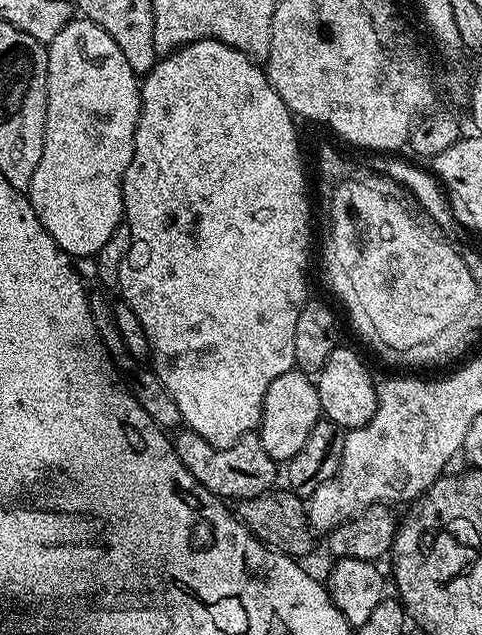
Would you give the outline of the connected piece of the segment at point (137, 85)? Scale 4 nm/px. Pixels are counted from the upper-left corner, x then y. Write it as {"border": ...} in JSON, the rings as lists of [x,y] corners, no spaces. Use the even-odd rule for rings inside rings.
{"border":[[[86,17],[72,18],[69,25],[65,25],[65,29],[61,29],[61,33],[57,33],[57,37],[53,37],[53,41],[47,47],[47,124],[45,125],[45,149],[41,153],[41,165],[37,165],[37,173],[33,173],[33,181],[31,182],[31,190],[29,198],[31,200],[31,208],[37,213],[37,217],[41,221],[41,225],[45,225],[45,229],[49,233],[49,237],[53,237],[53,241],[57,241],[57,245],[66,255],[78,257],[78,255],[88,255],[94,257],[99,254],[101,245],[105,245],[105,241],[109,241],[109,236],[113,234],[113,229],[117,229],[119,223],[124,222],[123,214],[123,178],[129,169],[129,161],[133,161],[133,149],[135,148],[135,130],[139,124],[139,108],[141,106],[141,83],[133,73],[133,69],[129,69],[129,61],[125,61],[125,56],[121,54],[121,49],[117,45],[117,41],[113,41],[113,37],[109,37],[109,33],[105,33],[105,29],[101,29],[97,24]]]}

